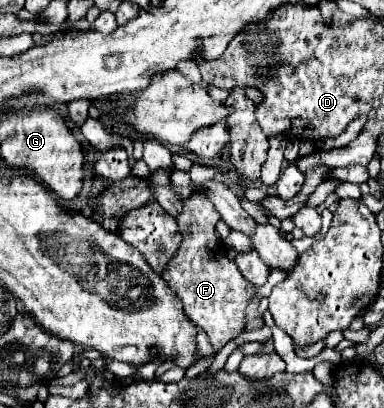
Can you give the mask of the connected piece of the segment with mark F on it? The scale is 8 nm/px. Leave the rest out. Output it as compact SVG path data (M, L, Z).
M193 193L191 197L183 199L183 209L175 219L181 231L181 245L173 255L173 259L167 263L167 267L163 269L161 277L179 295L187 317L207 333L217 353L225 343L229 343L243 331L245 321L243 311L245 305L249 303L249 297L260 291L262 295L259 297L269 297L273 287L286 279L288 274L280 269L272 270L270 278L262 288L256 288L249 281L245 281L235 261L227 257L227 249L225 245L221 245L221 239L215 233L215 223L221 217L213 209L213 205L209 205L209 199L201 193Z

